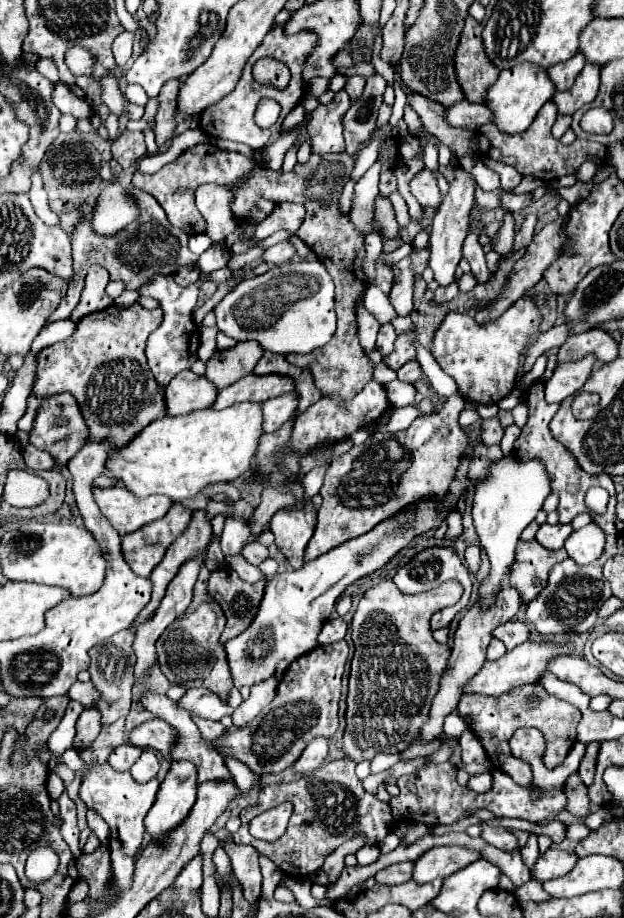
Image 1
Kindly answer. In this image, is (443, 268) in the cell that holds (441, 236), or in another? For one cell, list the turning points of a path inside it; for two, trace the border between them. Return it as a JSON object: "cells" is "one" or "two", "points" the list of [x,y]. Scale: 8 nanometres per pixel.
{"cells":"one","points":[[440,253]]}

